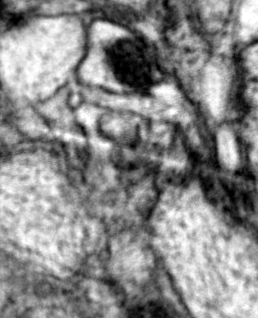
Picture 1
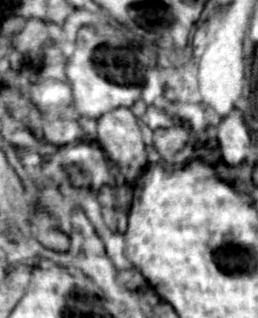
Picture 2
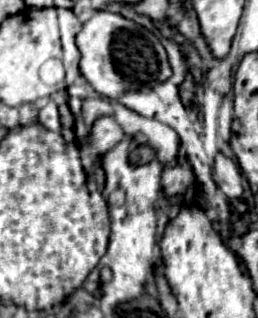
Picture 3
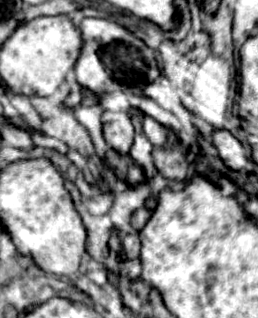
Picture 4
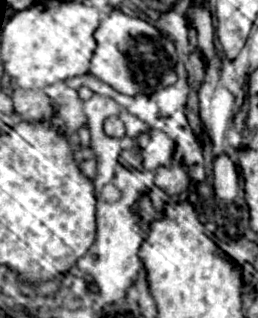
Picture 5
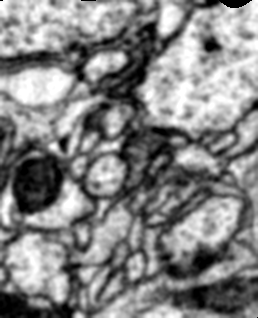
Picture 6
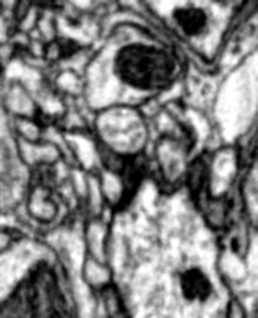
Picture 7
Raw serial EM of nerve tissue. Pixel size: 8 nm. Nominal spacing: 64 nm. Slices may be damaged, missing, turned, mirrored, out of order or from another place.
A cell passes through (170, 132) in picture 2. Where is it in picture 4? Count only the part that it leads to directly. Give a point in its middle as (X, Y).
(172, 164)

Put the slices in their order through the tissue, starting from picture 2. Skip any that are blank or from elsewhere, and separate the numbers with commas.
2, 7, 6, 4, 1, 5, 3

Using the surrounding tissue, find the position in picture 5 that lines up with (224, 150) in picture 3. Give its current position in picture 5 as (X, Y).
(227, 158)

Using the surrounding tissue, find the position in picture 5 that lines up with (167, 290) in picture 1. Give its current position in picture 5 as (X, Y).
(144, 305)

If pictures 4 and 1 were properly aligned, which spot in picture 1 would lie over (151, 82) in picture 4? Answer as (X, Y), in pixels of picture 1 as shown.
(153, 80)

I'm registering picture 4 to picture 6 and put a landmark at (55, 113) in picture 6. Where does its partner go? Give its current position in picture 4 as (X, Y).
(184, 95)

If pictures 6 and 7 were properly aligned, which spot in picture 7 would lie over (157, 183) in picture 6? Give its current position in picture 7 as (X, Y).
(92, 165)

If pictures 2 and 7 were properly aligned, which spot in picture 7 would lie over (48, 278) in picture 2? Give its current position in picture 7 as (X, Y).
(23, 242)

